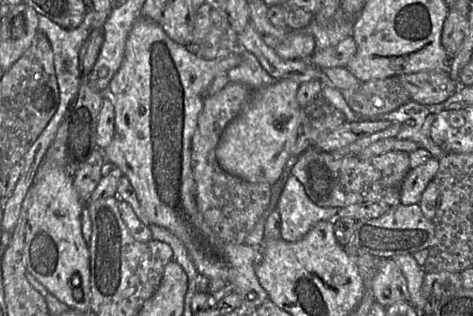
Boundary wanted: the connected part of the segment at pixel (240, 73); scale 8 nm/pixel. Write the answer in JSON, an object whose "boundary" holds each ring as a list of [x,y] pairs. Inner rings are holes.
{"boundary":[[[239,48],[234,54],[241,56],[241,63],[228,70],[225,74],[231,82],[245,84],[253,91],[278,82],[271,77],[260,65],[256,57],[243,48]]]}

